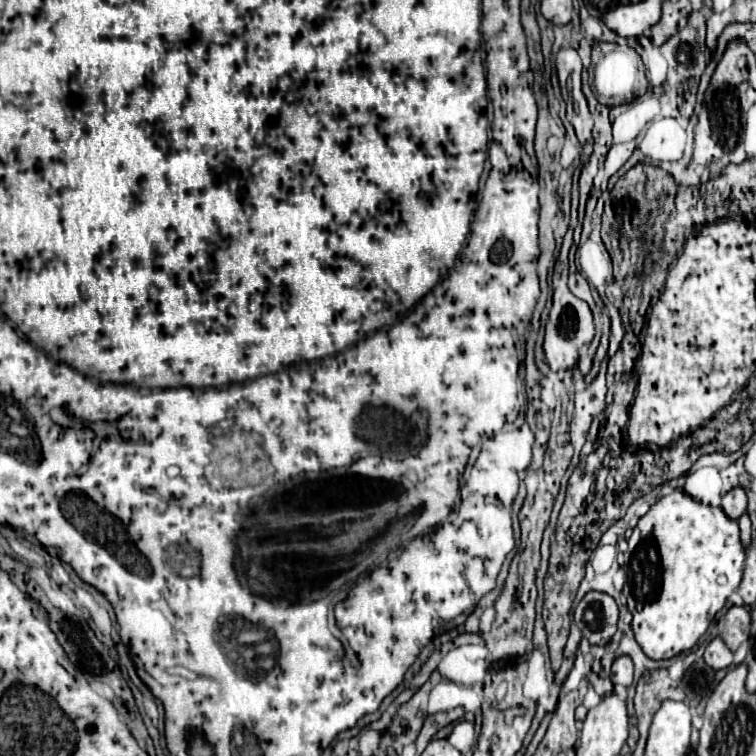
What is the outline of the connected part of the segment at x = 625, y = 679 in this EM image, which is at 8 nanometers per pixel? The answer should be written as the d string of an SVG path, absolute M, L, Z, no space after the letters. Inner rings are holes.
M619 655L611 667L611 681L617 685L629 687L633 683L633 661L629 655Z

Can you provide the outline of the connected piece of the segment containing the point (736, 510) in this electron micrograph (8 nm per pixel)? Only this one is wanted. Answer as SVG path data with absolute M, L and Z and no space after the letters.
M733 487L727 495L723 495L721 509L727 513L731 519L739 519L745 509L747 509L747 493L743 487Z

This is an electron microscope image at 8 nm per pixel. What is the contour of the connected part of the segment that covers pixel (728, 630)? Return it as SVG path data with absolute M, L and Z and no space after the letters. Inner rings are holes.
M731 607L725 615L725 631L721 635L723 643L731 651L737 651L737 647L749 637L749 627L751 627L749 611L745 607Z

